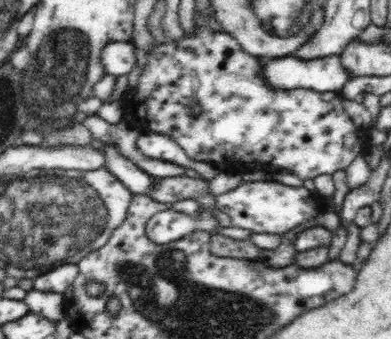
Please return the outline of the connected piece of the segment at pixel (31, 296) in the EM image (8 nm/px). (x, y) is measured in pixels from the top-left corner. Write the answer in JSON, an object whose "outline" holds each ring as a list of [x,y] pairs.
{"outline":[[[32,288],[26,293],[24,302],[30,312],[42,315],[52,322],[62,320],[69,311],[64,294],[59,292],[42,292]]]}

